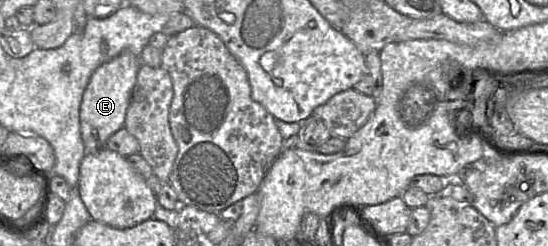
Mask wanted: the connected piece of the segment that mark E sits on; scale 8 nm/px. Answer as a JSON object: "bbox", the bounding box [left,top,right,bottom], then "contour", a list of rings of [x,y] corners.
{"bbox":[80,50,141,154],"contour":[[[124,50],[93,72],[80,105],[80,131],[85,154],[94,154],[106,148],[108,138],[124,127],[126,112],[141,65],[141,56],[139,58],[131,51]]]}

